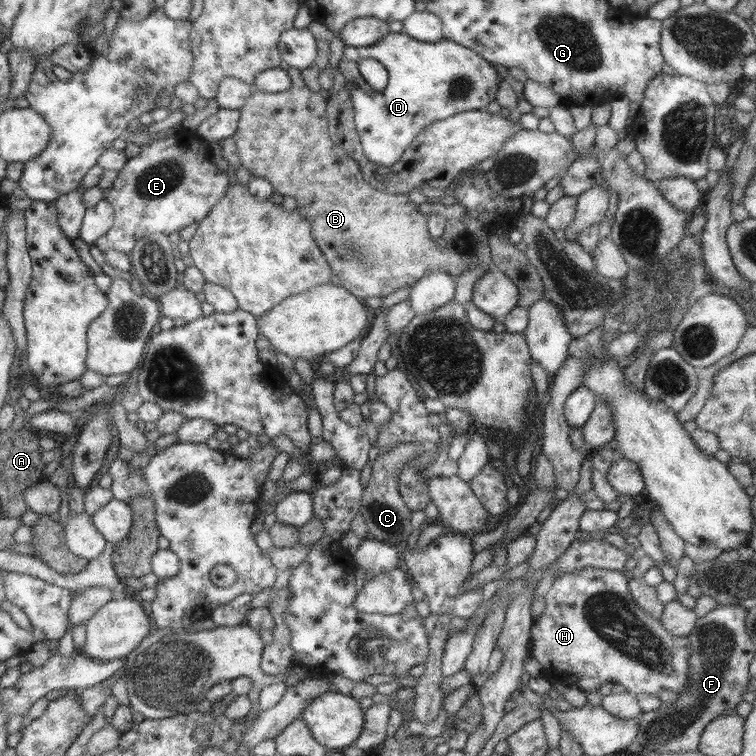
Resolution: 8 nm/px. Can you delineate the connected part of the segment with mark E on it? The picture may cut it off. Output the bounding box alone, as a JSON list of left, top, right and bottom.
[94,128,229,255]

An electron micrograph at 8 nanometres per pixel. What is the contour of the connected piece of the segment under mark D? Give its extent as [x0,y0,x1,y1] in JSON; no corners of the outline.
[338,32,500,165]

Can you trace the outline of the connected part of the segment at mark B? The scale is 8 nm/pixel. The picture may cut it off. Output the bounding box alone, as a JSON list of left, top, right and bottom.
[230,67,467,298]

